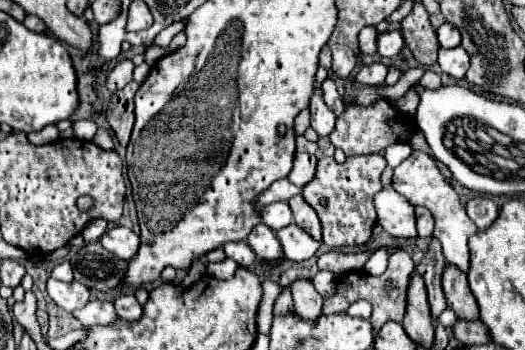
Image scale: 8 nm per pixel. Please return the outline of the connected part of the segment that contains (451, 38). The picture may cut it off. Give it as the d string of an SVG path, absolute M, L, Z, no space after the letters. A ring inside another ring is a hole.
M443 24L441 28L437 28L437 38L439 38L439 44L441 48L455 48L461 44L461 34L455 26L451 24Z

